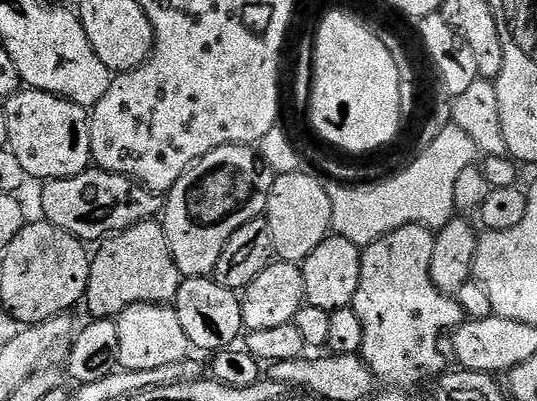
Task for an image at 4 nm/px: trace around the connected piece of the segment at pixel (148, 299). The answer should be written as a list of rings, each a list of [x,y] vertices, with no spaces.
[[[157,220],[140,222],[118,234],[110,234],[92,251],[83,306],[93,313],[94,319],[112,319],[135,304],[172,303],[182,281],[167,244],[164,225]]]

